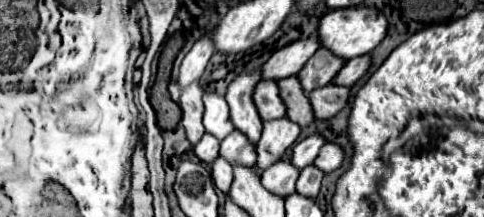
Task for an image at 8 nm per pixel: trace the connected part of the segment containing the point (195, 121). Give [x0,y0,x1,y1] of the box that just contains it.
[181,83,205,145]

